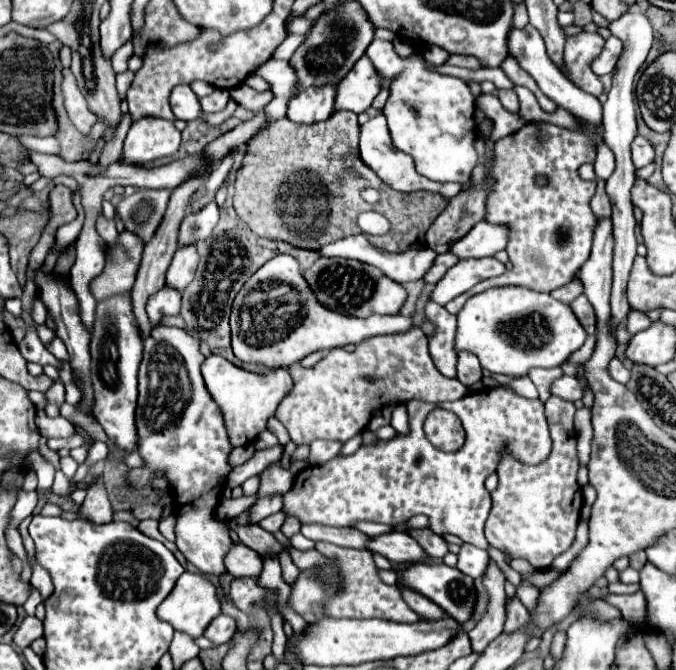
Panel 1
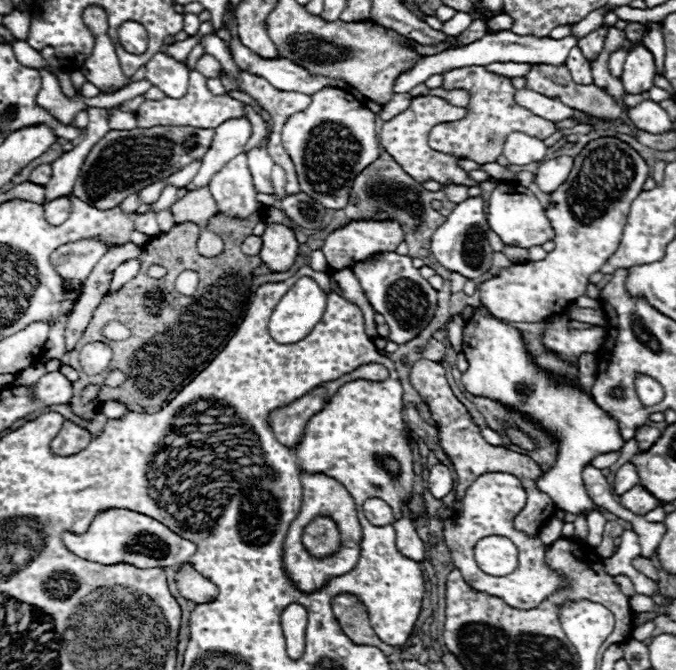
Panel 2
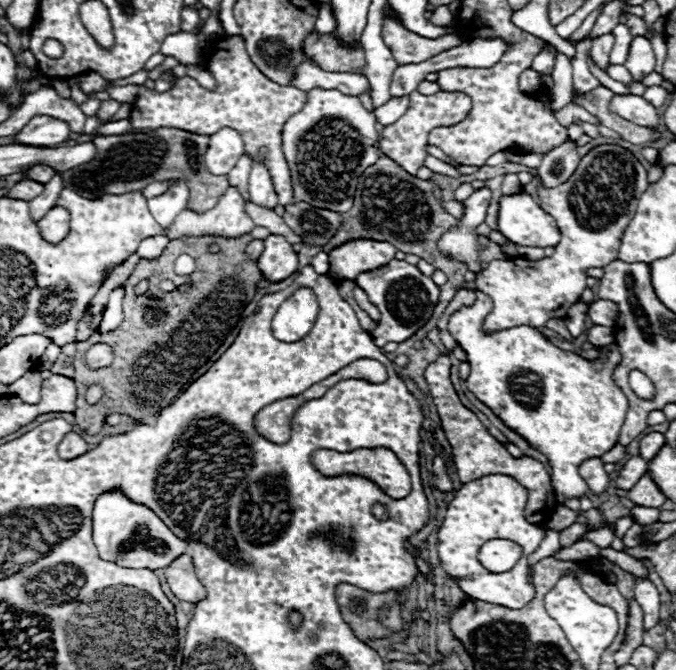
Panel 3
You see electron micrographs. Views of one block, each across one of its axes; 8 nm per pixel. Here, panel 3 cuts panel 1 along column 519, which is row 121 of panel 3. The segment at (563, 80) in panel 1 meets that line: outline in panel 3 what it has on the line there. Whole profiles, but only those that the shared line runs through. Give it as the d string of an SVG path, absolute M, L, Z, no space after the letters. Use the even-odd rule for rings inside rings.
M34 116L16 134L16 144L52 148L52 146L68 140L68 134L70 134L70 128L66 126L66 122L50 118L50 116Z

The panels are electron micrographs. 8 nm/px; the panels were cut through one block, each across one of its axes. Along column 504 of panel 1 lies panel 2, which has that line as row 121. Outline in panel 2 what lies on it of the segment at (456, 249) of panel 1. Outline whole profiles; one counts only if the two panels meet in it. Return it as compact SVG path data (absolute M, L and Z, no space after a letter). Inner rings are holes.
M244 118L238 120L228 120L222 126L216 128L216 136L210 144L210 150L206 152L206 156L202 158L202 166L200 172L194 176L194 180L186 186L186 190L192 188L200 188L206 186L210 182L210 178L224 166L228 164L234 156L242 154L244 144L248 142L252 134L250 122Z

